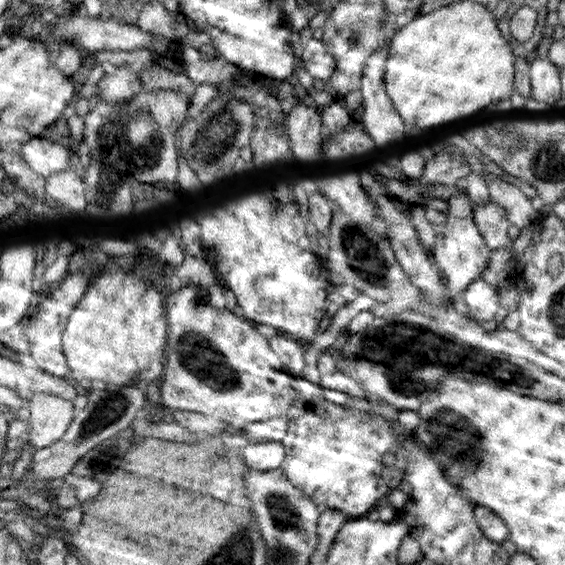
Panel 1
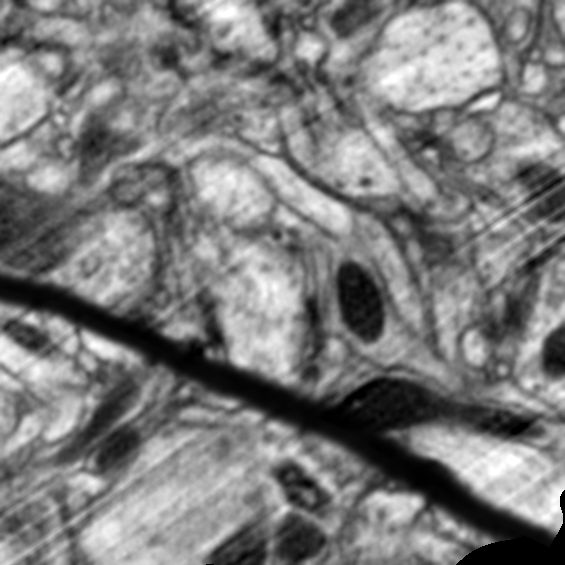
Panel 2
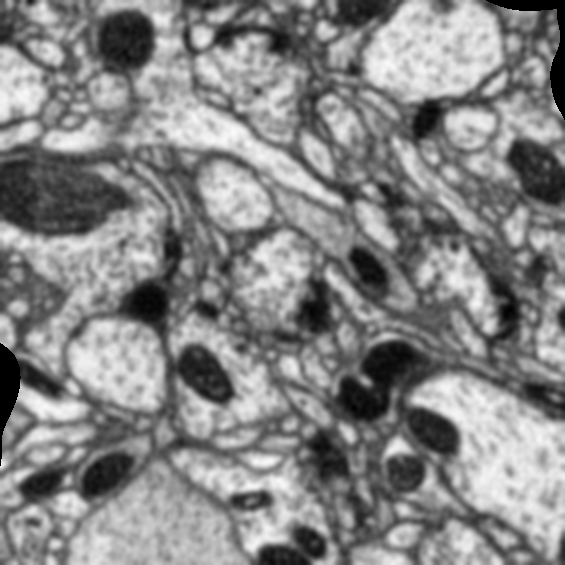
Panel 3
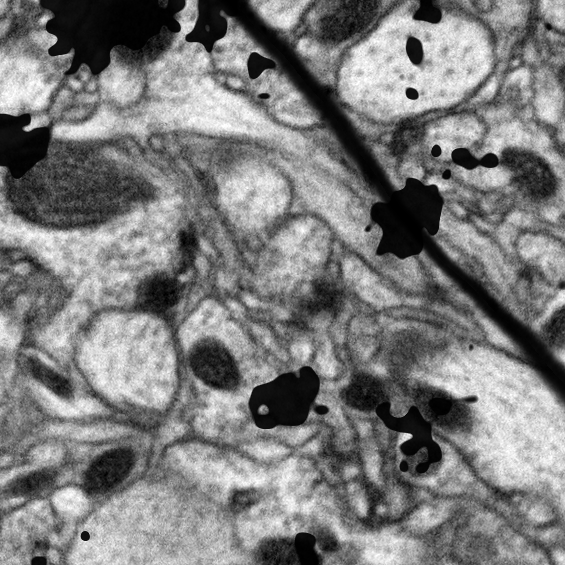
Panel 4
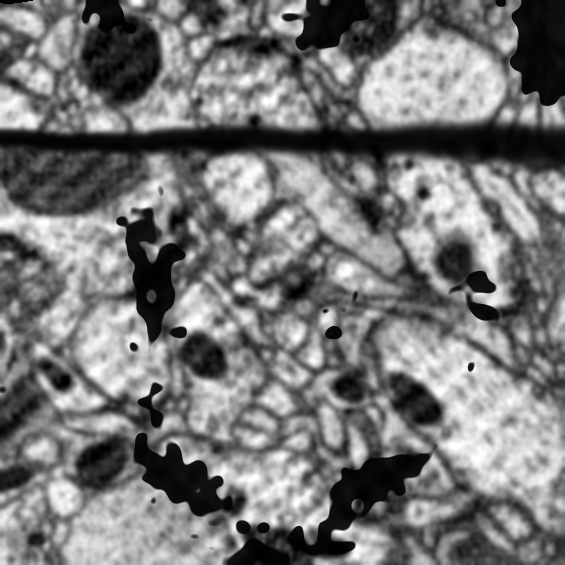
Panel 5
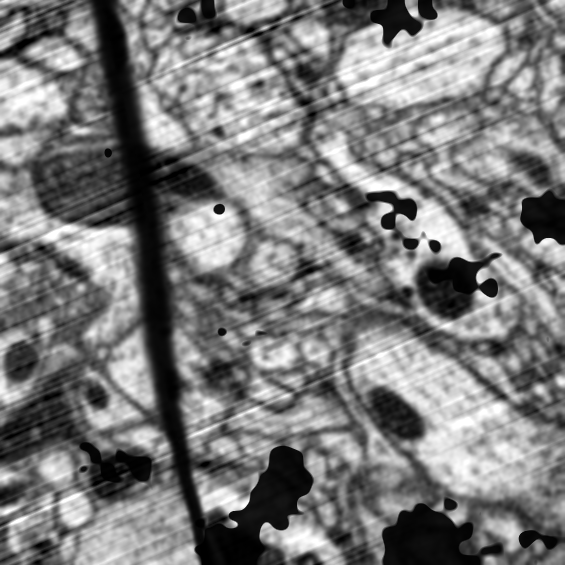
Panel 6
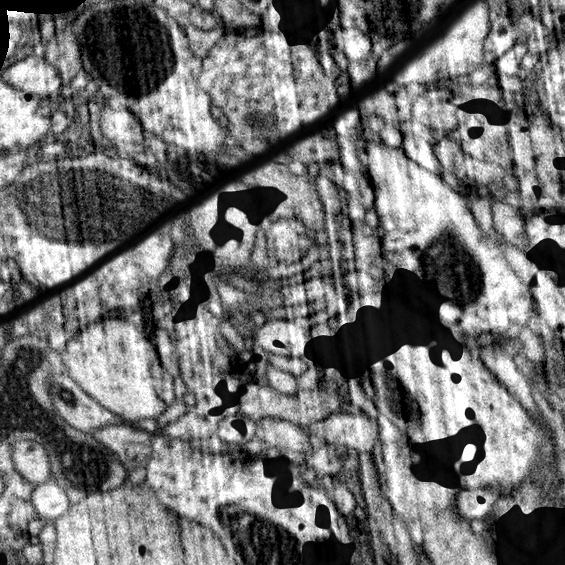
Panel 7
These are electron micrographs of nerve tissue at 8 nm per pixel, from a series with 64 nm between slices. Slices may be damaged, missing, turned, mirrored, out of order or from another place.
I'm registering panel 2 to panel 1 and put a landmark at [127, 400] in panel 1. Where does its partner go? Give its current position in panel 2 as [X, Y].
[142, 383]

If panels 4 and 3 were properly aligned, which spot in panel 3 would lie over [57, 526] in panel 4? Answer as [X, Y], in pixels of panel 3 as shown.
[52, 530]

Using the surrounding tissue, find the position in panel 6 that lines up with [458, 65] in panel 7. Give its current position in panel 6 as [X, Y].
[465, 90]

